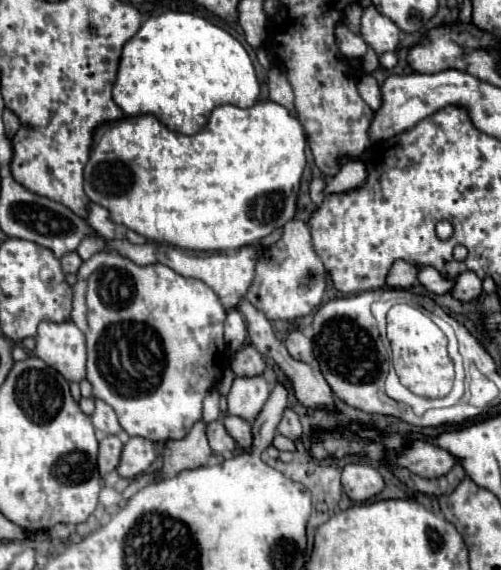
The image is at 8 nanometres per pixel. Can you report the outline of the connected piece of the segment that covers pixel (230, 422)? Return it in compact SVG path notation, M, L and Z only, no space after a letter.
M223 413L221 421L223 421L227 433L235 439L239 449L249 449L251 447L251 425L247 421L243 421L241 417L229 415L229 413Z

